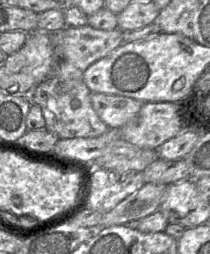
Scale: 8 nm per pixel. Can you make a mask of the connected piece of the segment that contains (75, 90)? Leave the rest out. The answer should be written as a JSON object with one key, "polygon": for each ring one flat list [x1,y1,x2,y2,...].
{"polygon":[[49,76,30,93,32,104,40,106,45,128,59,139,98,137,109,128,100,119,91,102,91,91,82,79]]}

